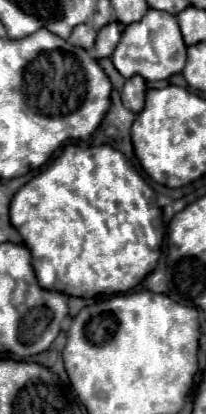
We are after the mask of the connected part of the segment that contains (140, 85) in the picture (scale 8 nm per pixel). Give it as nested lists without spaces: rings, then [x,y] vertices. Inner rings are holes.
[[[134,75],[126,81],[122,89],[122,103],[126,109],[140,113],[144,105],[144,95],[146,95],[146,81],[140,75]]]

